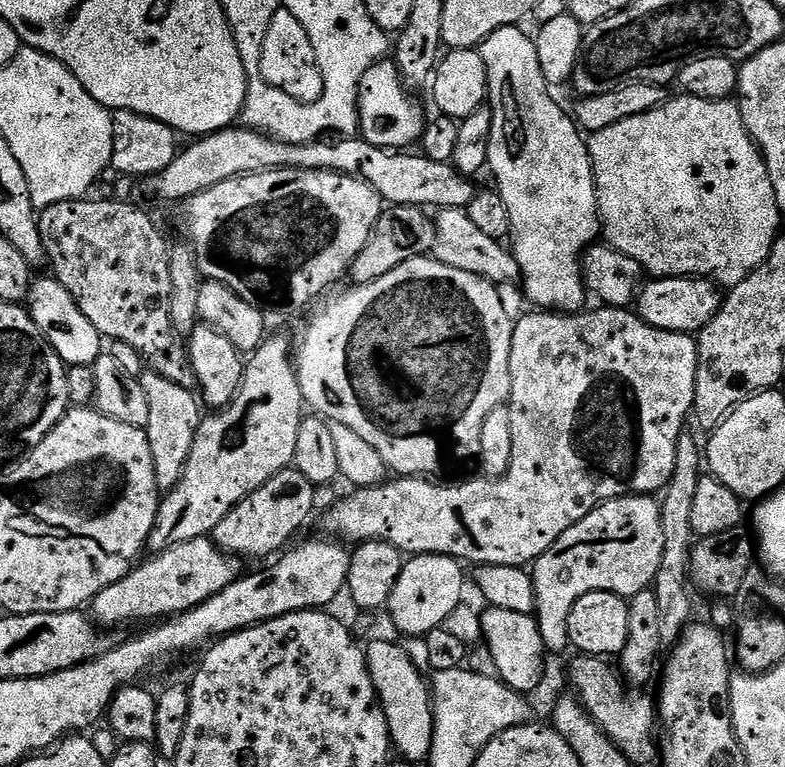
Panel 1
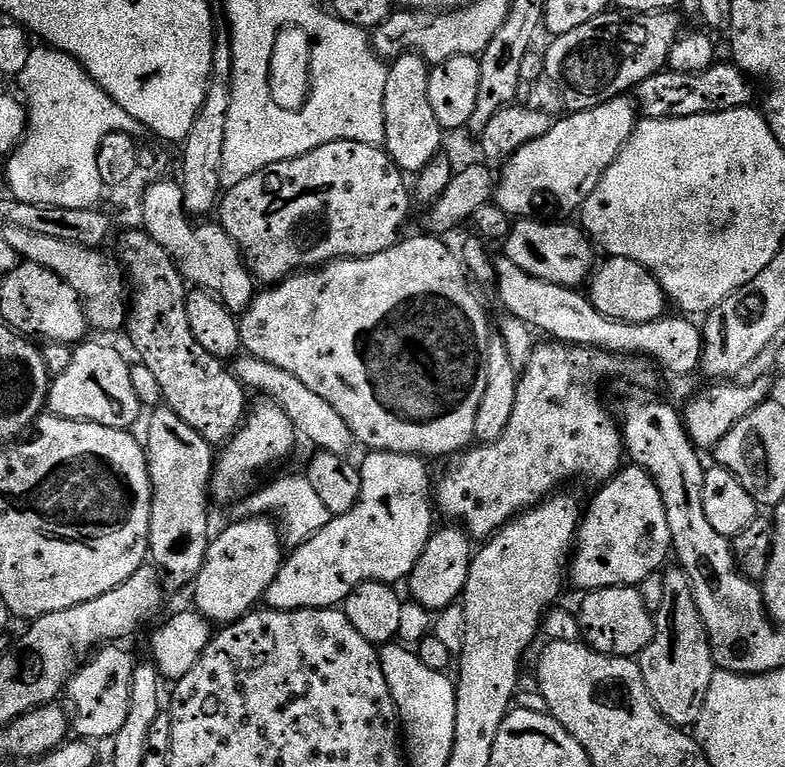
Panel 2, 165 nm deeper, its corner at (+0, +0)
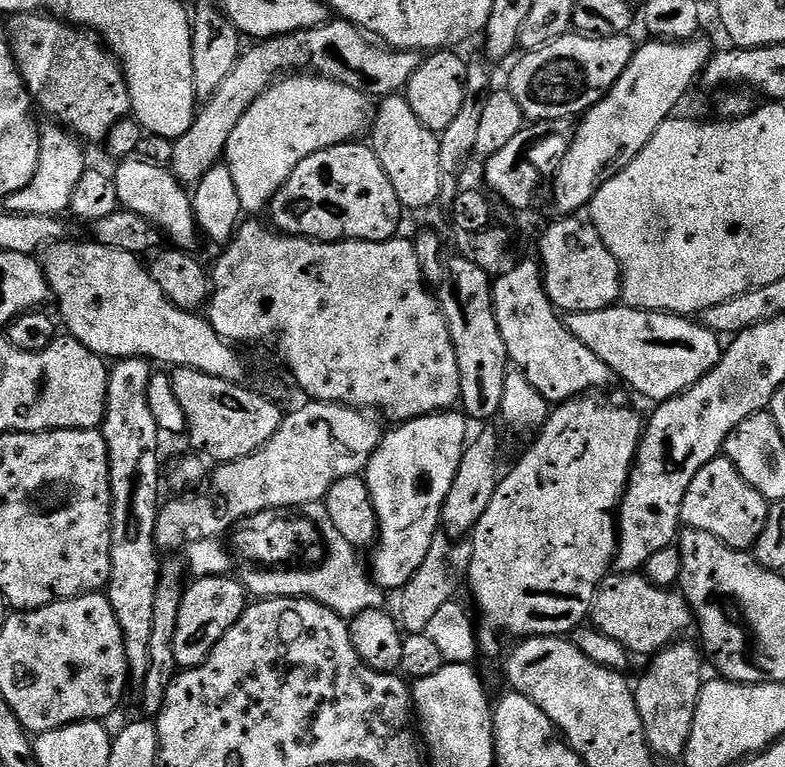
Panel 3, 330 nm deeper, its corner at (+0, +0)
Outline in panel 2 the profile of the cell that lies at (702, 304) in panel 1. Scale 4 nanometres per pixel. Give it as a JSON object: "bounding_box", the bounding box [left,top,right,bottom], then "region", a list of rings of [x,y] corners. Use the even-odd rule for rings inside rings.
{"bounding_box":[586,256,670,324],"region":[[[608,256],[595,265],[586,288],[586,295],[598,310],[598,314],[627,324],[663,320],[670,308],[668,295],[651,272],[647,272],[638,262],[621,256]]]}

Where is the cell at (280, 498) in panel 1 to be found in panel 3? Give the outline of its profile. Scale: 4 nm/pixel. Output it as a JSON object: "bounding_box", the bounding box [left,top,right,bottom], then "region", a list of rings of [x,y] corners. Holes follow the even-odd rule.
{"bounding_box":[174,575,250,669],"region":[[[231,575],[202,576],[185,587],[178,610],[178,630],[174,630],[174,658],[177,669],[196,668],[208,657],[226,633],[238,622],[250,603],[243,583],[232,580]]]}

